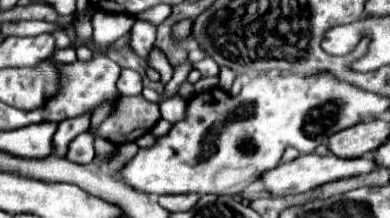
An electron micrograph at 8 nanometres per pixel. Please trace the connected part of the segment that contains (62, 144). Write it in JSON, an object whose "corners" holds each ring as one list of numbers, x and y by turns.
{"corners":[[80,114,78,118,70,118,70,120,62,120,56,134,54,134,54,146,56,146,56,154,66,154,68,150,68,142,72,138,76,138,78,134,82,134,86,128,90,126,90,116,88,114]]}

